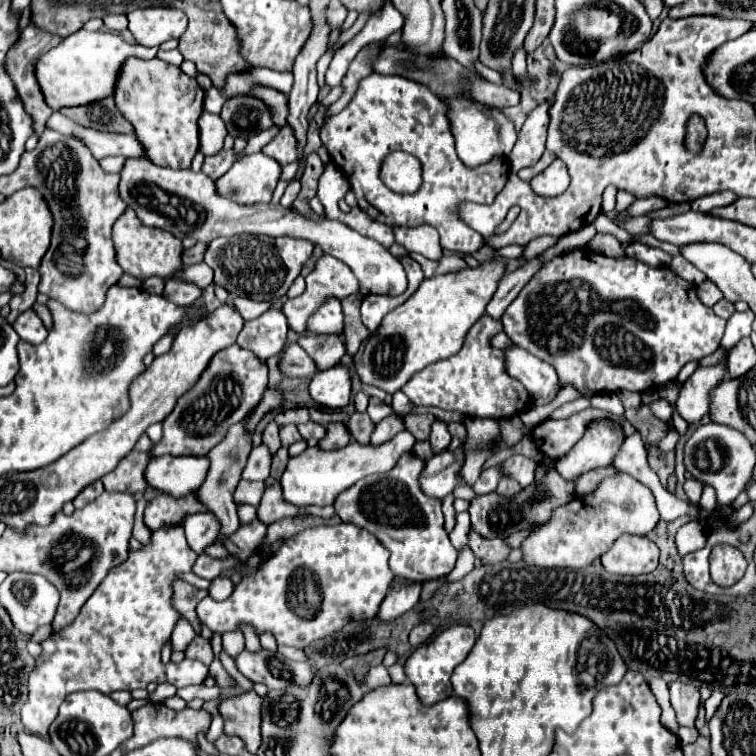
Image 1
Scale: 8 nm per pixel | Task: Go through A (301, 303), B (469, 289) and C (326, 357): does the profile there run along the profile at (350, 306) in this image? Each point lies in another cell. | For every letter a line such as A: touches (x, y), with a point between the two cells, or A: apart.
A: touches (349, 295)
B: touches (362, 345)
C: touches (344, 343)

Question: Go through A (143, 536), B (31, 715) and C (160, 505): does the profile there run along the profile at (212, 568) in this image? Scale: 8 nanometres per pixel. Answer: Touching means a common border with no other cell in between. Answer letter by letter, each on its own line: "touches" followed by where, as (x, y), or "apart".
A: apart
B: touches (194, 562)
C: apart

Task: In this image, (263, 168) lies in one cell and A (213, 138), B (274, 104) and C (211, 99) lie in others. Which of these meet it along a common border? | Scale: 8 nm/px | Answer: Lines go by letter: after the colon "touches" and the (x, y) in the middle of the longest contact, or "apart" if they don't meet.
A: apart
B: apart
C: apart

